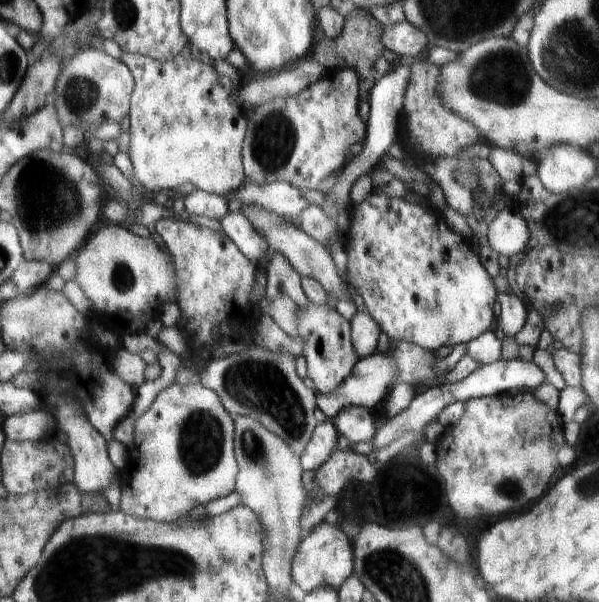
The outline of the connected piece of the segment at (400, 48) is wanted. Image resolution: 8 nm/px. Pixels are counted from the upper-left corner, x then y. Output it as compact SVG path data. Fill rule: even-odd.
M407 20L388 27L382 33L382 43L386 44L387 49L397 53L400 60L412 60L424 49L429 49L426 34Z

